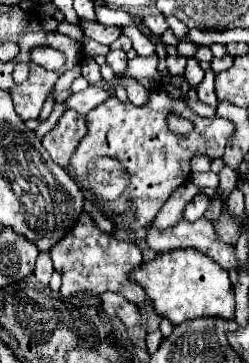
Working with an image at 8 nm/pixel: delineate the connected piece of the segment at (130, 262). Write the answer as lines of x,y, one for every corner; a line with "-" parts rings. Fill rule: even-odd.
88,213
80,215
80,219
72,227
72,231
50,249
50,255
52,255
54,267
58,271
62,271
60,293
64,297
68,297
72,293
80,293
80,291
84,291
88,295
100,295
104,291
114,291
114,293
128,297
128,301
132,301
136,305
142,305
146,301
144,287
130,281
130,273
134,269
138,269
142,263
142,251
134,243
120,241
120,239
100,231

